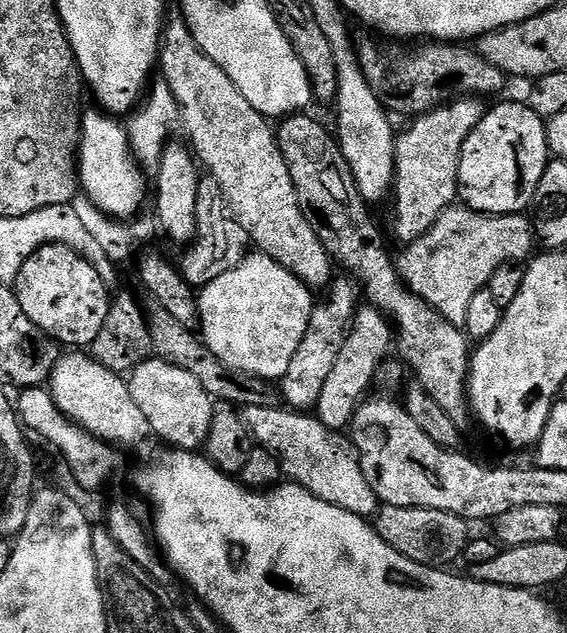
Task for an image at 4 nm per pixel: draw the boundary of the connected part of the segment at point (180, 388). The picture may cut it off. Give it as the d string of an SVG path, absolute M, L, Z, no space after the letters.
M147 358L134 367L129 373L128 383L132 402L140 406L144 418L148 418L148 426L155 437L167 440L169 447L174 450L198 450L205 445L210 427L215 401L188 374L188 370L180 370L180 366L172 366L157 358Z

